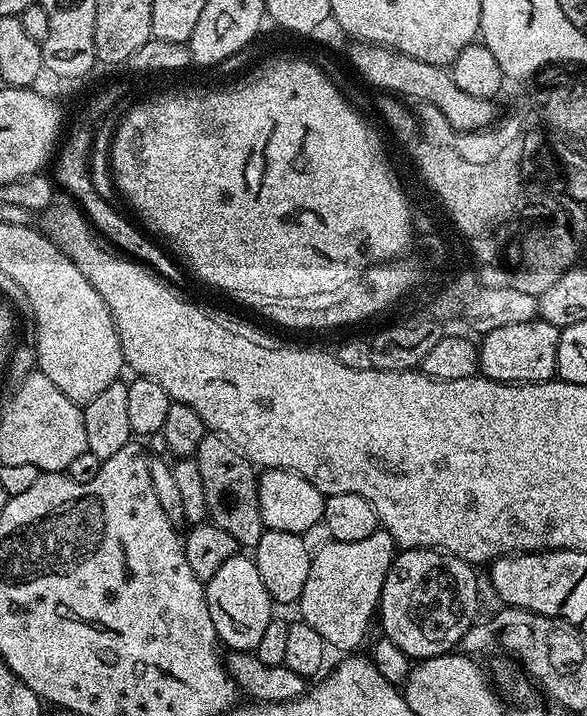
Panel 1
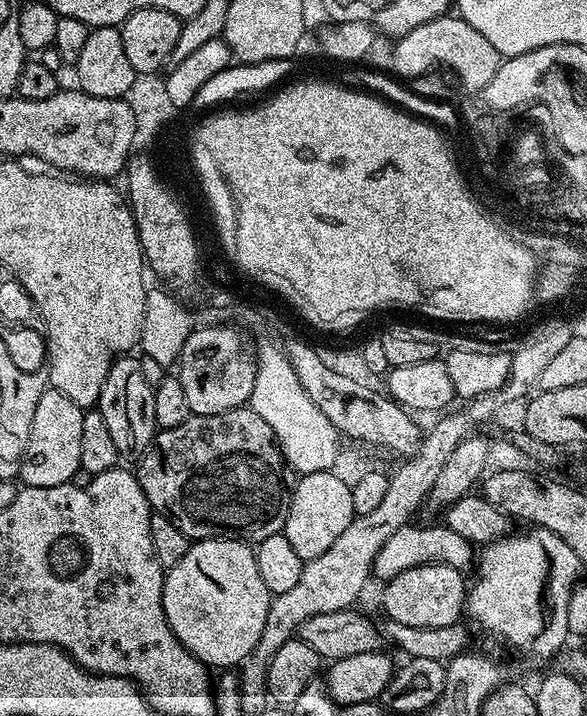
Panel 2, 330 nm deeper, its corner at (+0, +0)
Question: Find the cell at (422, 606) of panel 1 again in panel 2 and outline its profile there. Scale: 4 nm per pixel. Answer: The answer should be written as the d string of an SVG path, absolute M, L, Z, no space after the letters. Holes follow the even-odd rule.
M445 564L418 566L387 581L384 588L384 612L388 620L402 622L402 626L450 626L466 612L465 573Z

